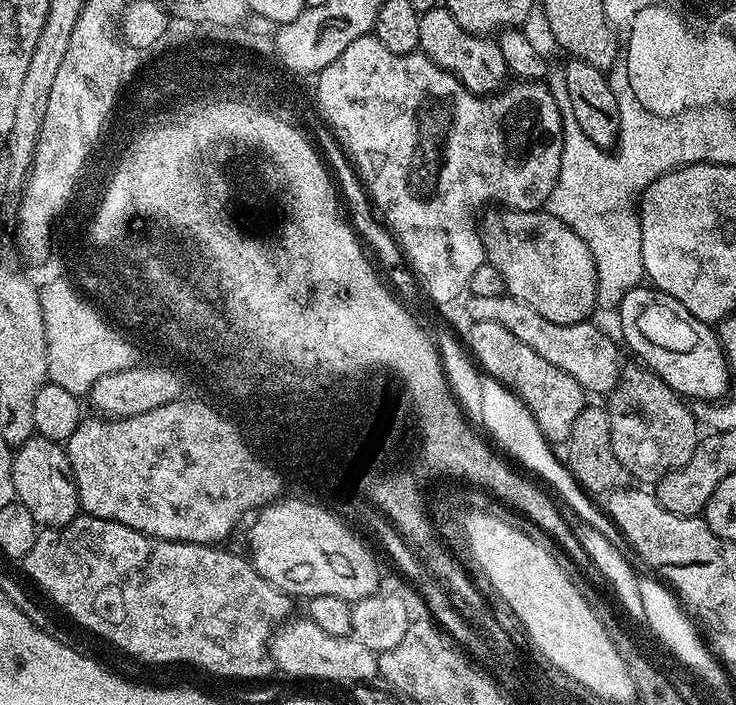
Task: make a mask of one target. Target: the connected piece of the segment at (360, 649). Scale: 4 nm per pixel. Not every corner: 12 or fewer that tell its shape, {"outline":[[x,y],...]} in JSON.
{"outline":[[307,618],[273,631],[272,663],[308,680],[376,680],[377,653]]}

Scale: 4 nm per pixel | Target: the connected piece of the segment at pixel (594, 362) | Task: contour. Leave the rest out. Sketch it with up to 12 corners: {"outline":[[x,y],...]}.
{"outline":[[507,294],[473,297],[473,321],[498,322],[546,362],[604,396],[624,368],[592,322],[550,322]]}

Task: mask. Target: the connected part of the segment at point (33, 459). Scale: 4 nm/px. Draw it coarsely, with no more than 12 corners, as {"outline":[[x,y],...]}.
{"outline":[[34,434],[12,458],[16,500],[41,529],[81,511],[68,453]]}

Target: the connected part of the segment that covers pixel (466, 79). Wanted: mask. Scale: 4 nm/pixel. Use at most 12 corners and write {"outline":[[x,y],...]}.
{"outline":[[439,6],[420,13],[419,51],[476,95],[510,73],[499,43]]}

